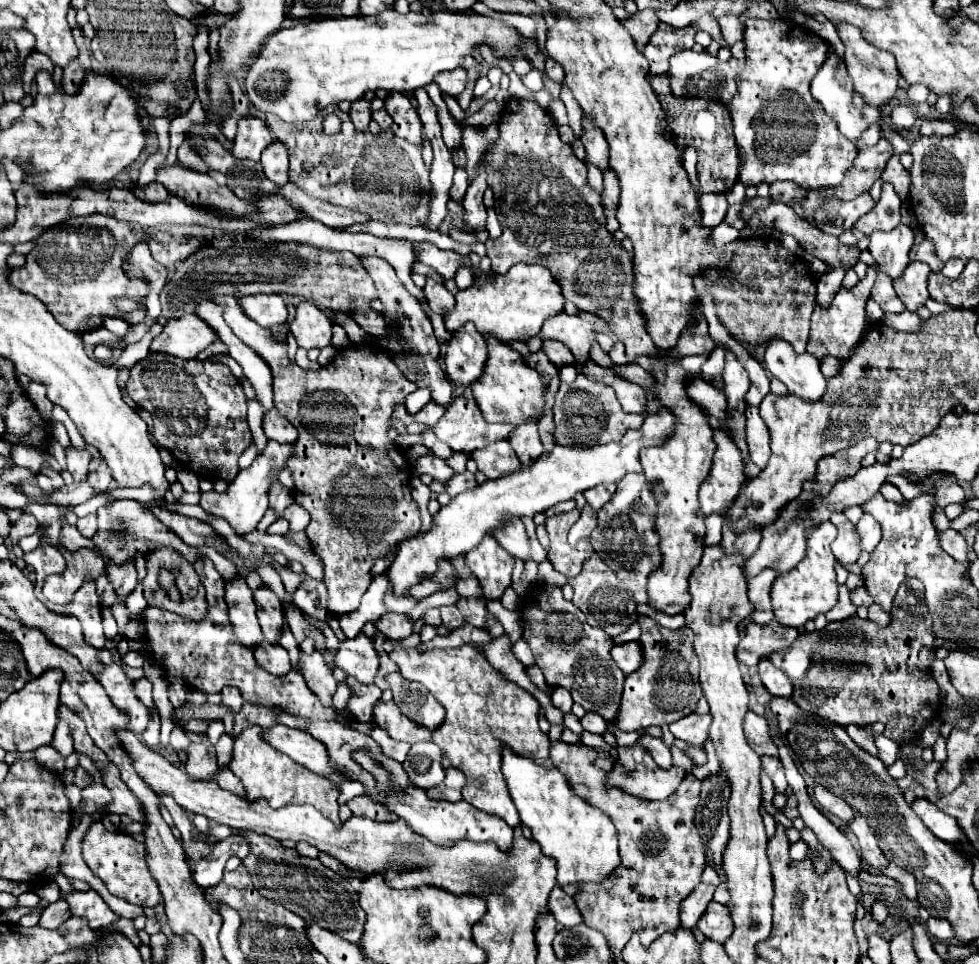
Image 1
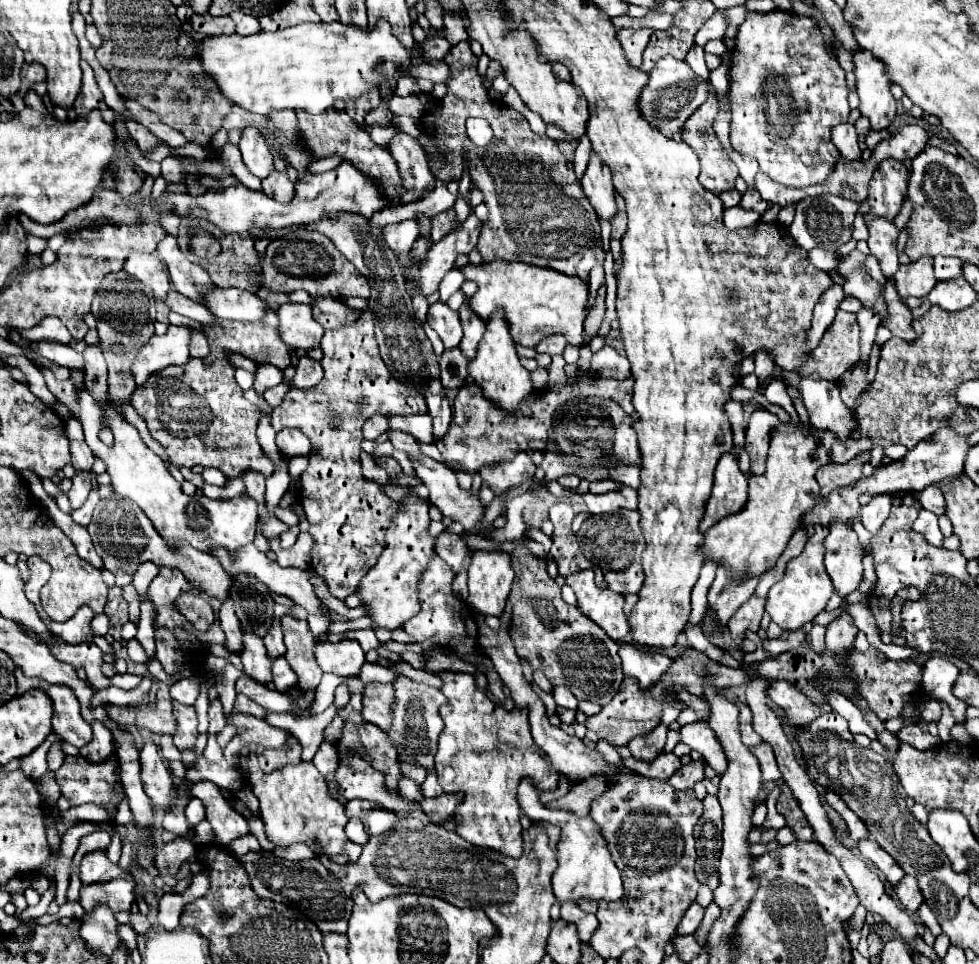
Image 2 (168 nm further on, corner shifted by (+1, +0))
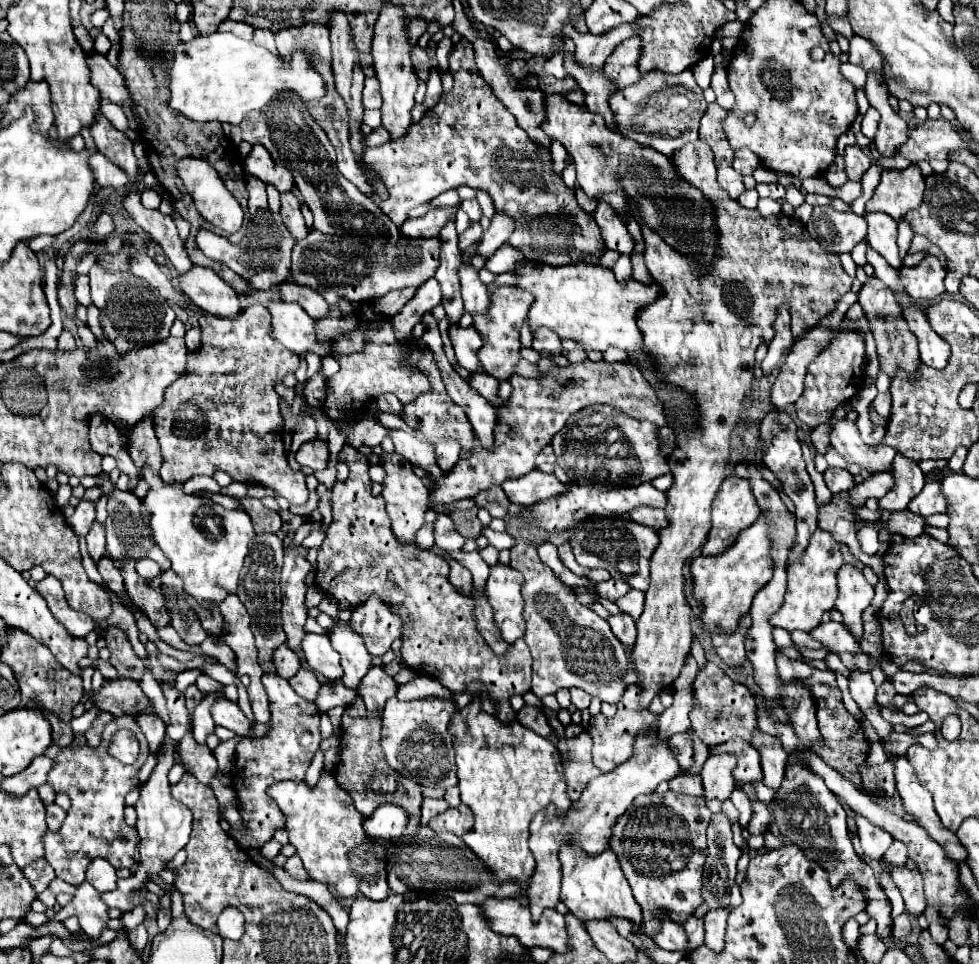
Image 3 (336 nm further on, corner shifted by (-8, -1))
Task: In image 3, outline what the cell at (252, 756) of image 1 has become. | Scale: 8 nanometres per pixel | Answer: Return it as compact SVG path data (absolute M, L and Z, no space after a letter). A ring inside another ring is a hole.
M323 772L315 788L309 788L305 782L277 782L269 788L269 796L287 816L289 842L297 848L311 880L331 886L343 898L355 896L357 892L369 900L389 896L385 848L361 848L367 844L363 814L355 808L353 798L339 788L331 772Z

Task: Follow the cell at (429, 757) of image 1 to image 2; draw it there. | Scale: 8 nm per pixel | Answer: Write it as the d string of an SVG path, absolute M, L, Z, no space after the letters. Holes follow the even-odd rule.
M426 771L426 779L424 779L424 783L420 785L420 789L422 789L422 795L424 795L424 797L436 797L436 795L442 795L442 793L444 793L434 771Z

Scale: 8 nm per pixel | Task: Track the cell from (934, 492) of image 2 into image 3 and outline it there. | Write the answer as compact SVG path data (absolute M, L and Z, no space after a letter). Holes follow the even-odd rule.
M927 482L923 492L919 492L915 496L915 500L911 500L911 504L907 504L907 510L919 514L919 516L931 516L931 514L943 514L947 510L947 502L941 494L941 486L939 482Z

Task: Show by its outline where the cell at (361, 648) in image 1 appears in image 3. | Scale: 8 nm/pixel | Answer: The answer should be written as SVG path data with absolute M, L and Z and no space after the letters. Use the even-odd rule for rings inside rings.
M305 634L301 650L305 662L315 674L327 680L339 680L343 676L343 668L339 664L339 652L331 648L327 634Z

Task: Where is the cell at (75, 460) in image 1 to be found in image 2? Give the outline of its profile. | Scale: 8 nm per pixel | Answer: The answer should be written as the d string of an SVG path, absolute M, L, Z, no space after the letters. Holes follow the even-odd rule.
M76 471L76 475L72 477L72 487L68 491L68 499L70 499L72 509L82 507L90 489L92 489L92 473L90 471Z

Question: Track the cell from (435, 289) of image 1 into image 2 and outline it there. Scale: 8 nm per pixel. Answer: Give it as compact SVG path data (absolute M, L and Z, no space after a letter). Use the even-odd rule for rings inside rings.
M436 301L428 309L428 323L444 341L444 347L458 347L462 339L462 325L458 319L458 311L452 311L444 301Z

